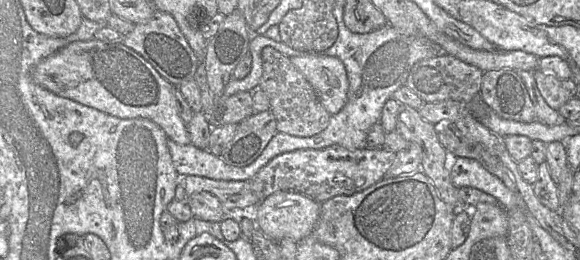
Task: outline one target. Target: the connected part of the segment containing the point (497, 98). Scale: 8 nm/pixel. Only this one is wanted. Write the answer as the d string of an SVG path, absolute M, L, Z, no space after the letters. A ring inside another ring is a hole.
M517 70L484 72L479 96L500 117L520 122L535 120L534 105Z

